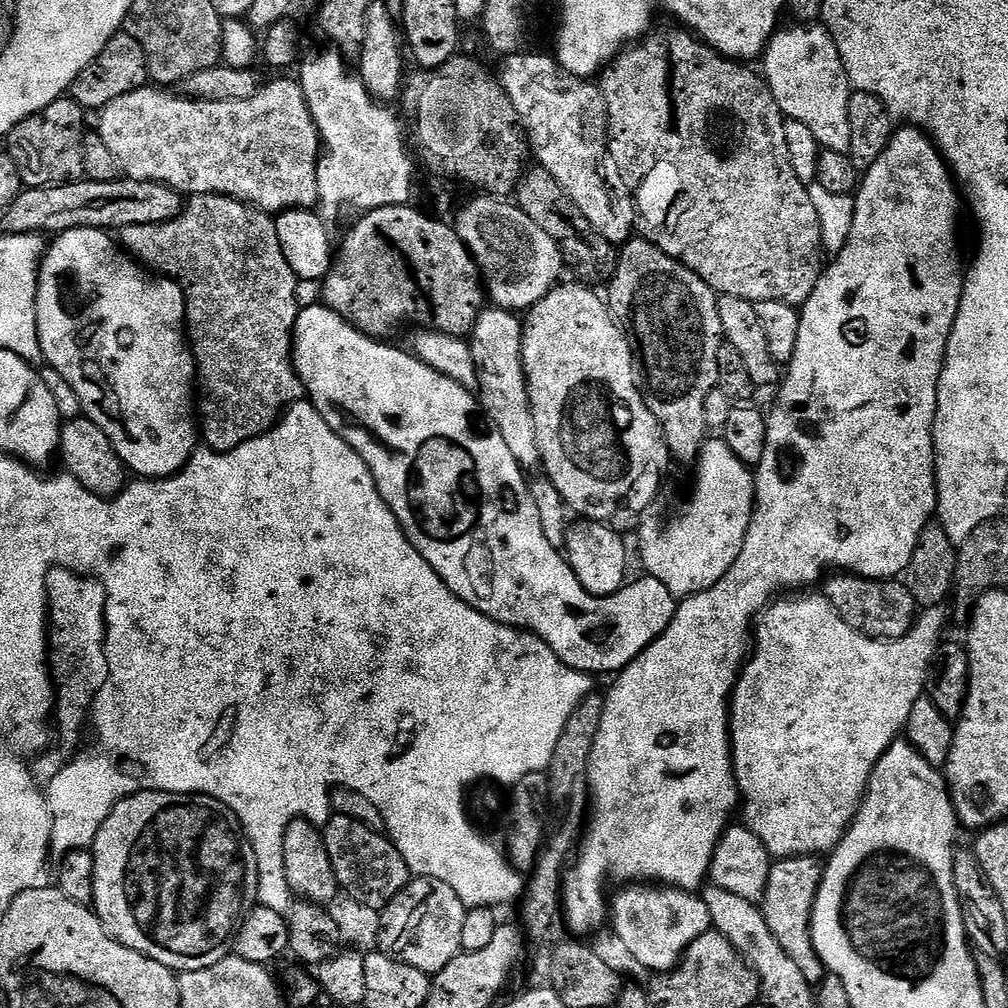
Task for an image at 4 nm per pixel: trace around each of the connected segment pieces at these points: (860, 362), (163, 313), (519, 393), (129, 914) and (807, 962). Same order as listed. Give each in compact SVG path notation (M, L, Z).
M900 126L893 131L882 158L878 158L878 162L874 162L874 166L863 173L854 199L856 209L849 240L831 261L832 265L829 268L827 265L821 271L820 280L814 286L810 298L799 309L798 346L794 350L794 358L786 365L786 375L778 388L780 397L777 398L772 413L769 411L766 416L766 454L762 454L762 462L754 468L756 505L752 508L750 526L746 530L746 538L734 566L730 566L730 570L726 570L724 577L714 586L681 599L676 605L676 613L670 626L666 626L664 633L649 648L642 650L642 654L638 654L634 662L630 662L619 672L613 679L616 681L613 682L612 689L604 696L602 726L598 726L598 738L594 738L594 750L590 754L590 815L562 889L562 912L566 920L568 916L568 924L576 932L588 932L591 928L598 927L603 920L605 923L609 919L610 900L607 895L604 897L604 883L607 880L617 880L617 885L620 886L628 886L633 882L655 882L660 886L685 890L700 890L705 887L712 870L714 850L722 834L730 826L732 811L735 808L737 811L742 800L732 769L728 713L732 692L736 689L736 678L750 655L754 618L781 593L791 593L788 592L791 588L808 590L811 589L808 588L811 584L819 585L829 570L864 576L868 580L899 577L908 568L922 530L929 527L931 520L928 519L936 516L936 451L932 441L932 427L938 406L938 382L944 369L948 339L964 289L966 268L963 263L960 265L960 236L956 233L956 227L960 224L962 196L947 163L931 139L918 128Z
M79 228L66 230L55 237L56 240L47 245L44 260L40 264L40 277L36 285L36 321L38 322L38 338L44 351L47 367L52 367L66 383L72 387L76 400L87 419L102 426L102 434L110 438L114 450L120 455L125 469L129 473L149 480L163 480L174 476L186 465L192 453L198 447L198 416L194 411L194 385L196 378L196 359L192 356L189 341L186 339L186 305L182 290L173 280L149 274L115 239L112 240L107 231L99 228Z
M488 306L478 314L474 322L470 333L470 347L478 373L479 407L490 424L492 419L491 427L498 434L502 434L506 447L509 448L510 454L514 454L521 468L531 470L539 469L541 462L538 438L534 430L534 414L524 373L523 337L524 326L521 317L515 311Z
M136 792L110 810L110 818L102 822L102 830L98 830L90 851L94 858L94 911L119 944L125 944L130 950L138 950L138 954L146 958L154 958L154 962L162 962L162 966L171 968L177 974L206 970L206 966L214 966L214 962L222 962L233 955L240 924L257 903L258 862L252 844L236 821L235 814L221 800L199 794L183 796L173 792Z
M787 856L785 860L776 860L766 882L766 894L758 907L770 926L770 934L778 938L782 950L802 970L806 982L819 985L826 975L824 964L814 950L812 941L812 907L824 877L826 864L820 856Z

